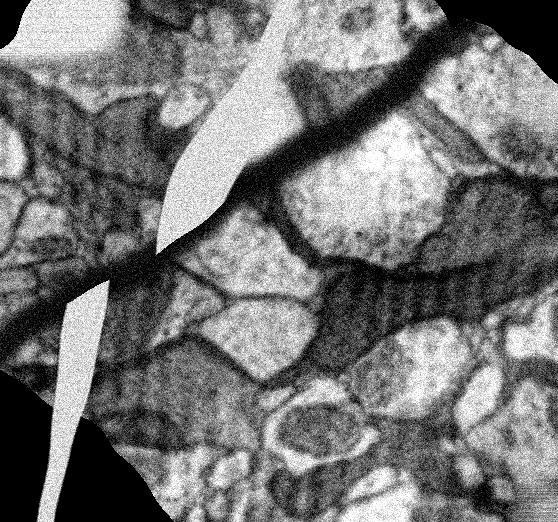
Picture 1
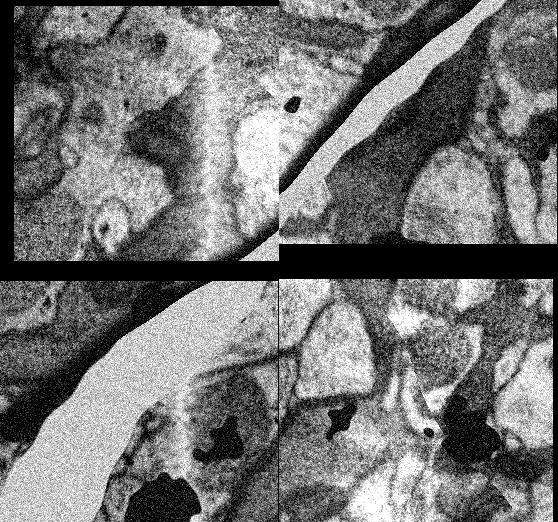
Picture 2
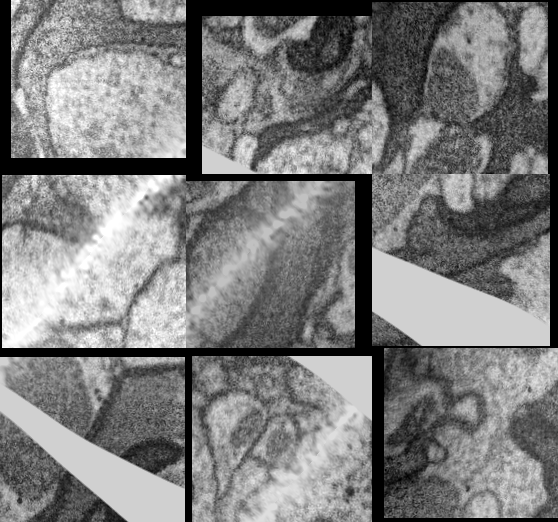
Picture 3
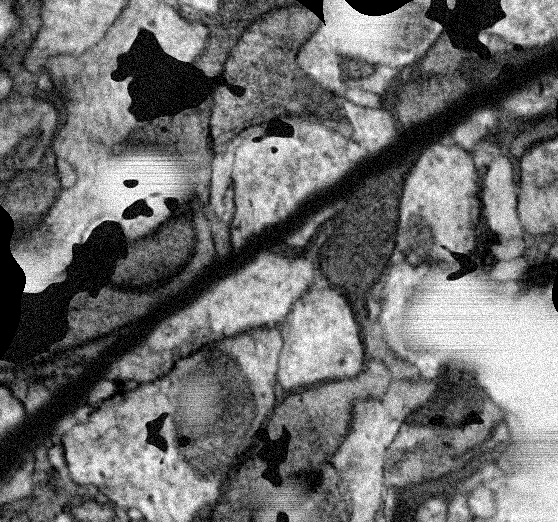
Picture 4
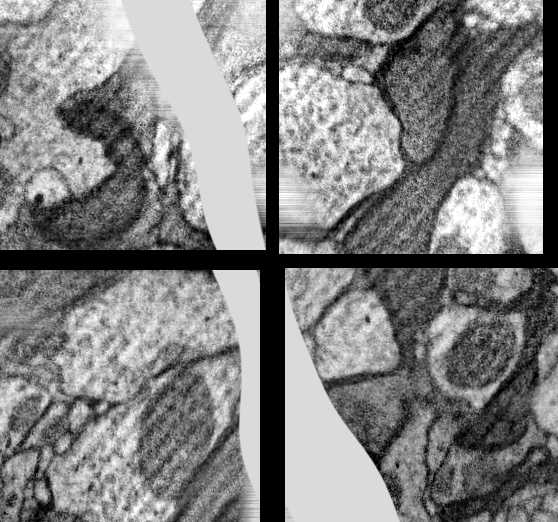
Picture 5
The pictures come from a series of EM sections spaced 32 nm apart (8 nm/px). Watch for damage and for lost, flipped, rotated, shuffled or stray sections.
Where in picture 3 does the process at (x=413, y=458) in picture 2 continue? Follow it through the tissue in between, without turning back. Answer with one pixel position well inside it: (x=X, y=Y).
(x=235, y=101)

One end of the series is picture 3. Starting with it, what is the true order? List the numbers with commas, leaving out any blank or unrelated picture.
3, 1, 2, 5, 4

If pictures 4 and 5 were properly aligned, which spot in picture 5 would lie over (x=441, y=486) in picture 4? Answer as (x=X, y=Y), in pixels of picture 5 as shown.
(x=481, y=509)

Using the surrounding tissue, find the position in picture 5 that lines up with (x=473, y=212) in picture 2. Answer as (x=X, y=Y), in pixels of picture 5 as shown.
(x=488, y=234)

